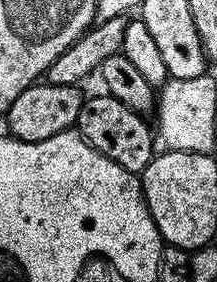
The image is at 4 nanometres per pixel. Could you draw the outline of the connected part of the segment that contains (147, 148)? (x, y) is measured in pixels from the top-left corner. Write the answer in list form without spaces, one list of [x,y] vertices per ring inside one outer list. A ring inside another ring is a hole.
[[[106,91],[100,94],[100,97],[88,96],[84,100],[79,112],[77,131],[94,149],[101,151],[101,155],[113,159],[113,163],[125,167],[125,171],[140,175],[157,153],[156,134],[152,126],[151,129],[147,126],[148,120],[143,115],[133,112],[125,103],[113,99]]]

